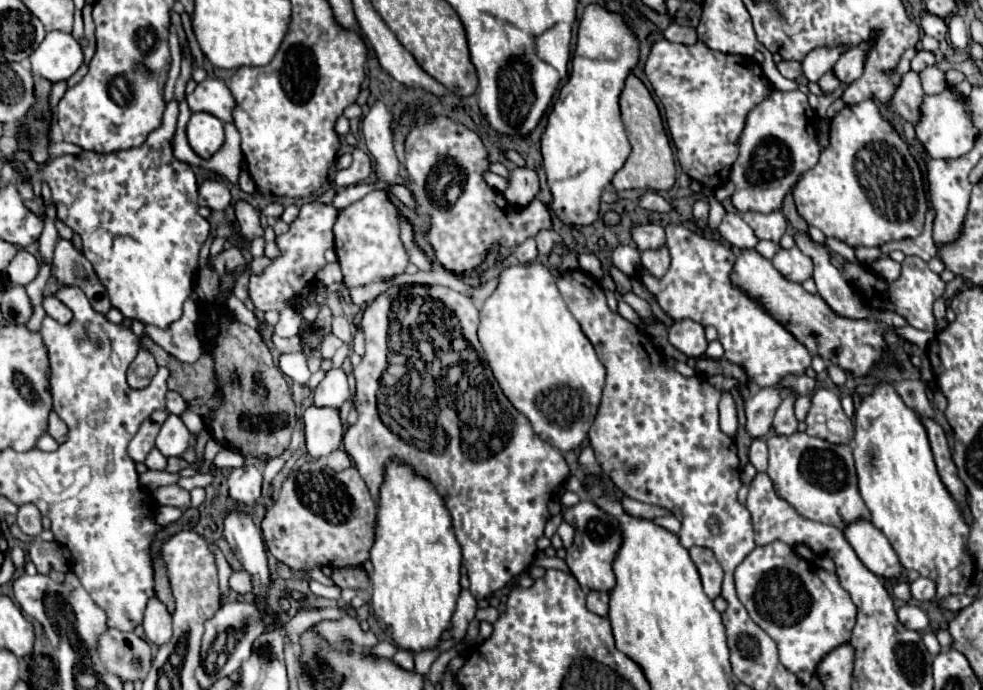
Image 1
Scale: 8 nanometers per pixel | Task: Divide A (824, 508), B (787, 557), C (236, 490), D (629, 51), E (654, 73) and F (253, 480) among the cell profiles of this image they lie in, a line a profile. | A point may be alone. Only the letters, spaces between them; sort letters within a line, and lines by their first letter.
A
B
C F
D
E

